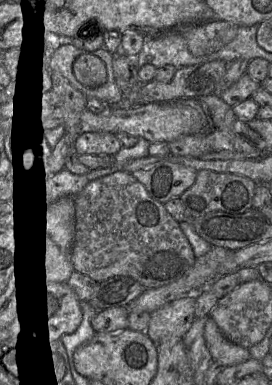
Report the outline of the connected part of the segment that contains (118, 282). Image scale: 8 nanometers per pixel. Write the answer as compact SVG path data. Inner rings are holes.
M117 275L99 282L97 291L88 300L88 304L100 312L111 307L128 307L146 288L135 279Z

